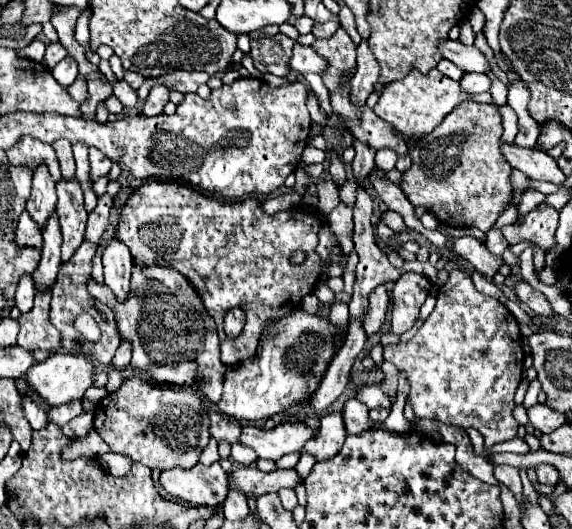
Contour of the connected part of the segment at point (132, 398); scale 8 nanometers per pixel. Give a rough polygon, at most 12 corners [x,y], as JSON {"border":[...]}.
{"border":[[140,376],[96,404],[112,452],[192,468],[210,440],[202,398]]}

